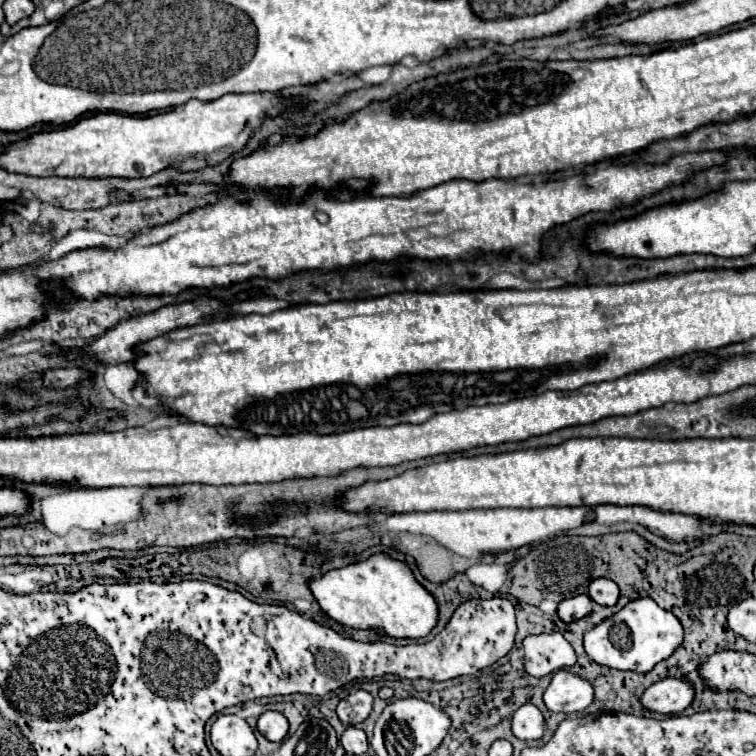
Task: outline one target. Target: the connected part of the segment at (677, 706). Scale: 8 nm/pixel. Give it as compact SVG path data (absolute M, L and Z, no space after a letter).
M664 678L644 690L640 706L650 712L676 714L688 708L692 698L694 698L692 684L678 678Z

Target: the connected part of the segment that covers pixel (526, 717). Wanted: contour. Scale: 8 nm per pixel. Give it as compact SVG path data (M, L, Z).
M534 704L520 706L512 716L512 734L518 740L540 740L544 736L544 716Z

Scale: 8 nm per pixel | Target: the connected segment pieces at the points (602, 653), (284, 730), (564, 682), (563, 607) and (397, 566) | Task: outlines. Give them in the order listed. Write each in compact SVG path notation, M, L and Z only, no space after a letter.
M638 598L628 602L618 614L584 634L586 654L596 664L632 672L650 672L658 662L670 658L680 644L682 624L672 612L662 610L652 598Z
M264 712L258 718L258 732L270 742L282 742L288 734L288 720L280 712Z
M558 670L544 692L544 704L550 712L564 712L564 714L580 712L588 708L592 700L594 700L594 688L590 686L590 682L566 670Z
M580 594L580 596L574 596L574 598L562 600L558 604L558 616L560 616L562 622L570 624L574 620L580 620L580 618L588 616L592 612L592 606L594 606L594 602L590 600L590 596Z
M374 554L364 562L330 570L322 578L310 580L310 590L320 608L348 628L376 630L392 638L424 638L438 622L438 608L432 594L416 582L406 564L386 554Z

